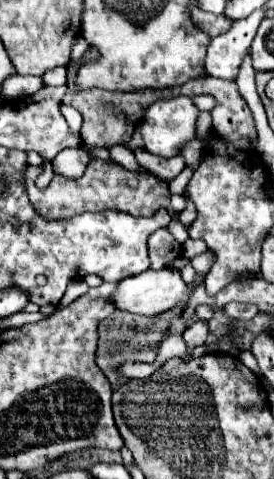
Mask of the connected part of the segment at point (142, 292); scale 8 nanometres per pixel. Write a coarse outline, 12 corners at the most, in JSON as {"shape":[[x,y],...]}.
{"shape":[[147,269],[119,283],[117,309],[159,315],[191,295],[177,269]]}

